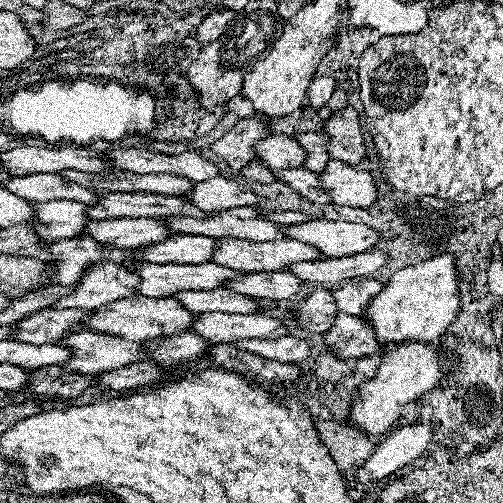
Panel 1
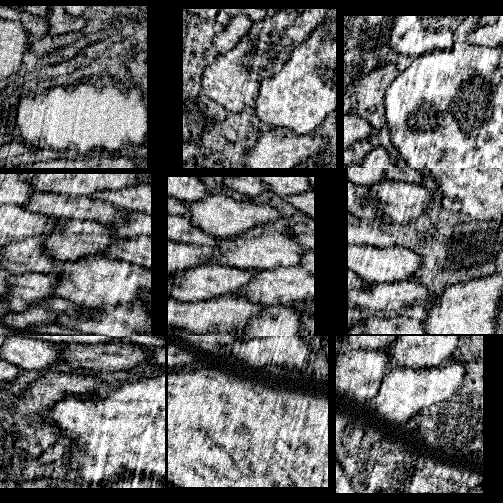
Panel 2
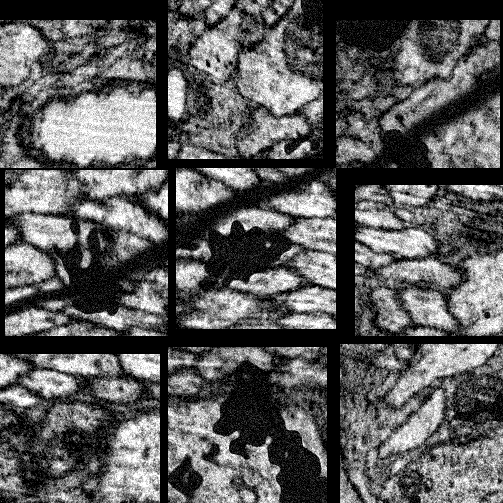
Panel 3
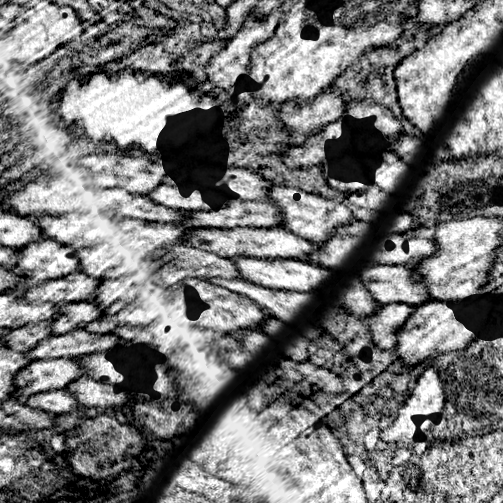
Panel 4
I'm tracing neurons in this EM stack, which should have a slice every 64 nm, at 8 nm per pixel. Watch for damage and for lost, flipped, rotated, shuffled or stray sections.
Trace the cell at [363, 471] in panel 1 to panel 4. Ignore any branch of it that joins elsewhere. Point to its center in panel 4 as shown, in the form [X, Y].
[428, 401]

